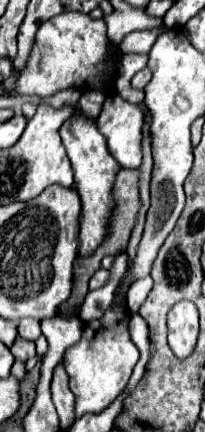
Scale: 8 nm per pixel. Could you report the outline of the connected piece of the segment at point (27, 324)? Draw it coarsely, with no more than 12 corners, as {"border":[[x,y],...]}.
{"border":[[24,318],[18,324],[18,334],[24,340],[36,340],[40,322]]}

